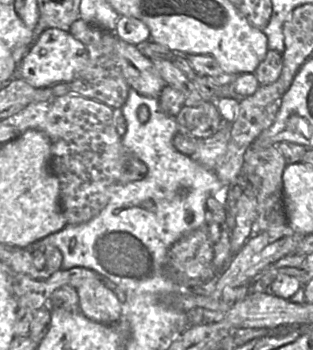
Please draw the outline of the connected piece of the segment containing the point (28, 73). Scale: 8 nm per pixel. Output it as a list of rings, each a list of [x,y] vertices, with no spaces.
[[[47,28],[34,41],[19,65],[18,75],[31,86],[45,88],[59,83],[71,82],[88,65],[85,45],[71,33],[58,28]]]

